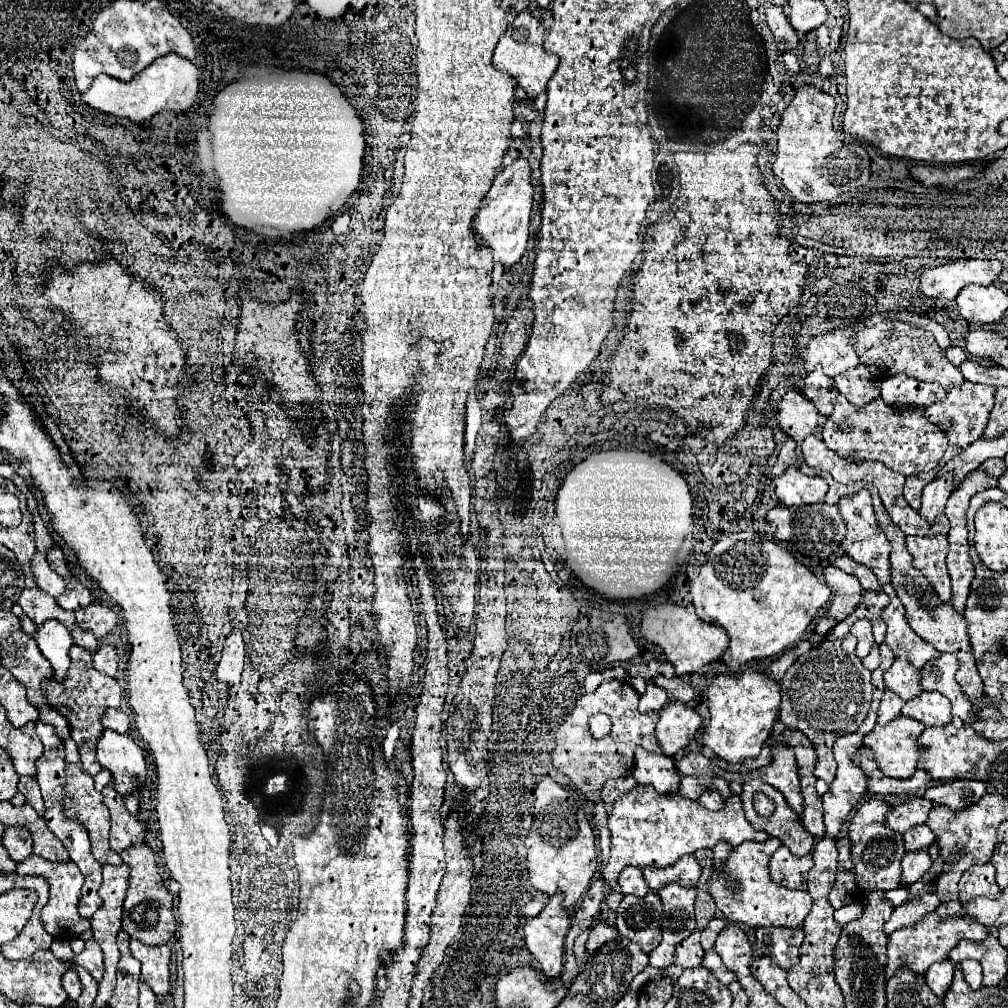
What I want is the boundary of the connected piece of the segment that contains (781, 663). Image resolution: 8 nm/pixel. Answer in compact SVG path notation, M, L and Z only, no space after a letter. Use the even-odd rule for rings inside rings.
M804 640L804 642L800 642L800 644L796 644L794 648L790 648L788 652L784 652L780 658L776 658L772 664L770 664L770 678L772 680L776 680L776 682L780 682L782 680L782 676L784 676L784 672L798 660L798 656L802 656L804 652L808 652L812 646L810 646L810 642L808 640Z

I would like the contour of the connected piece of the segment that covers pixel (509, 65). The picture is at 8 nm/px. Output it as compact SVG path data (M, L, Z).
M520 12L516 16L516 20L506 28L506 32L500 38L500 42L496 44L494 56L492 56L492 66L496 70L504 70L510 76L514 76L516 82L526 90L526 94L530 98L536 98L540 92L546 90L546 84L558 66L558 56L546 52L542 46L544 32L546 30L540 24L540 20L536 20L530 12Z

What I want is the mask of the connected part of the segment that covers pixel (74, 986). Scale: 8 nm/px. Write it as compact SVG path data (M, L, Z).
M68 970L68 972L62 976L62 986L64 986L64 990L66 990L66 994L68 994L70 1000L78 1000L78 996L82 994L82 984L80 984L80 980L78 980L76 970Z

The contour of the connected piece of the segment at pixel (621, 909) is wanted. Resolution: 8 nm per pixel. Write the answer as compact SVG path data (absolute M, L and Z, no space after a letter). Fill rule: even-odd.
M650 892L644 898L624 896L616 910L616 930L650 954L662 940L662 904Z

